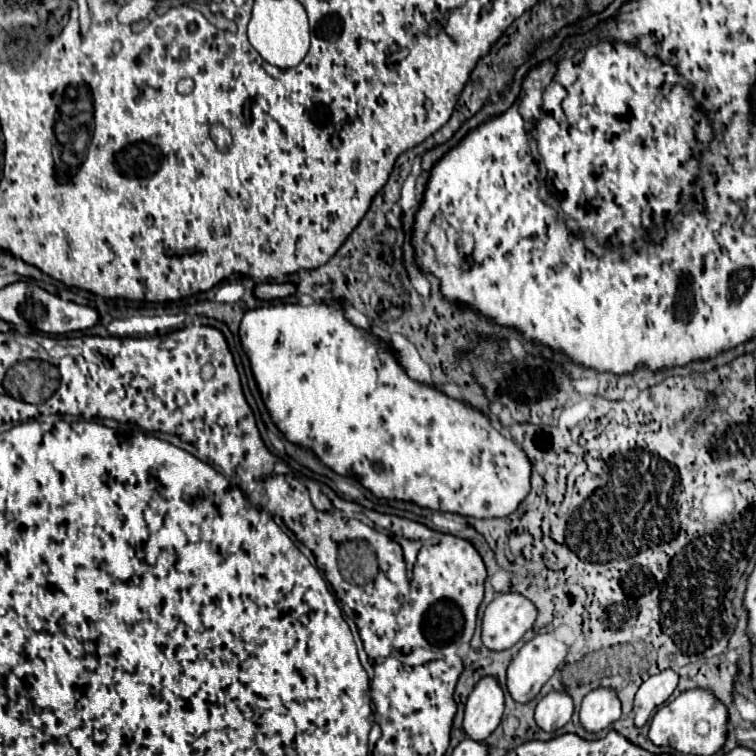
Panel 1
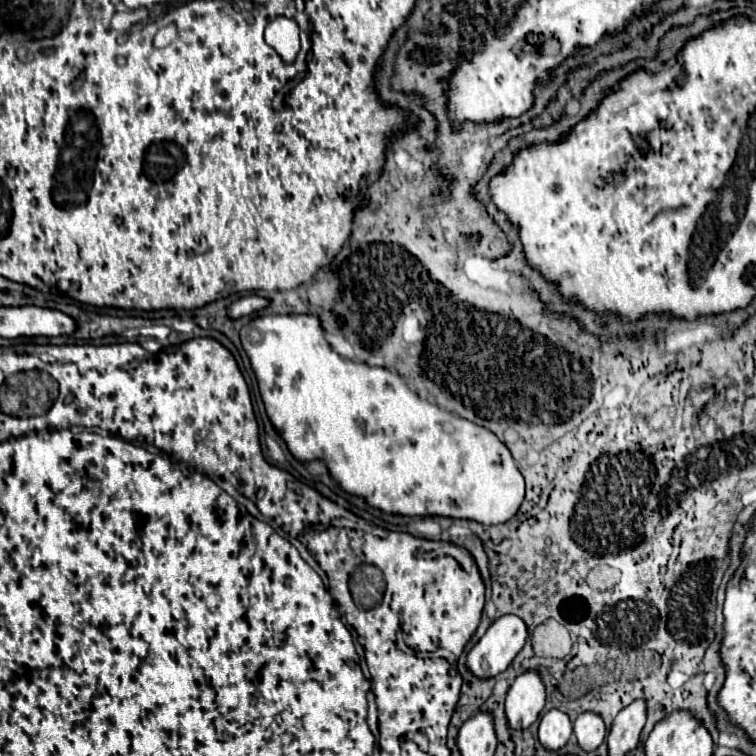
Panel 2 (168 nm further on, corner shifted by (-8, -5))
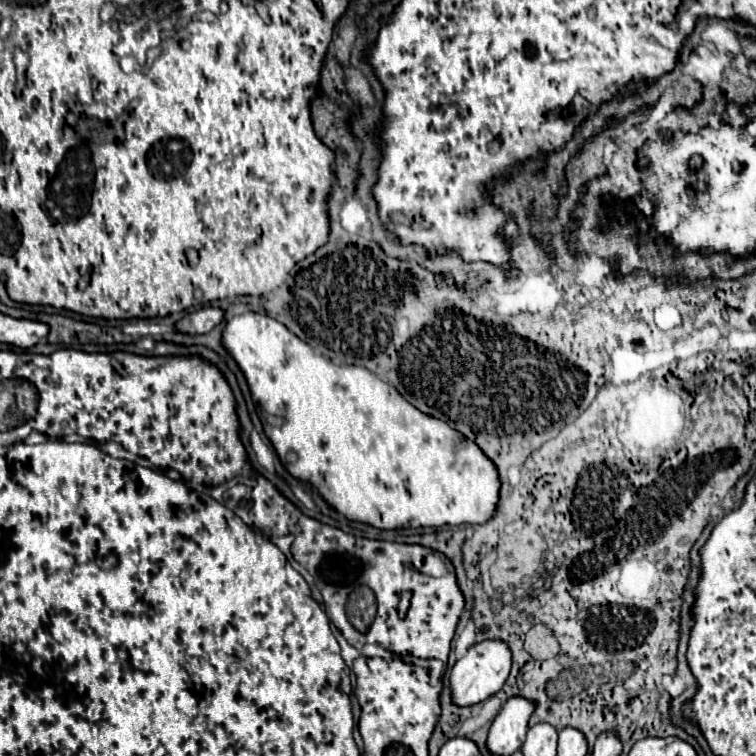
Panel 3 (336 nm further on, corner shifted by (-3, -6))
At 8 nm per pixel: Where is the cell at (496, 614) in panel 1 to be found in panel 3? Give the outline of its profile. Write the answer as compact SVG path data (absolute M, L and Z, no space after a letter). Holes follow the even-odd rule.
M487 639L481 643L475 643L467 649L467 653L455 663L451 671L451 689L453 689L453 703L457 705L475 705L479 701L485 701L487 697L495 695L507 675L511 671L511 649L505 641Z

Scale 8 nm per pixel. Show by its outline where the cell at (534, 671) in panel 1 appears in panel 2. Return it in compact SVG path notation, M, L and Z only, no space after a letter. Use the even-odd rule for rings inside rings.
M528 670L520 674L512 682L506 696L508 726L512 730L524 730L532 726L544 708L544 700L546 700L546 690L538 672Z

